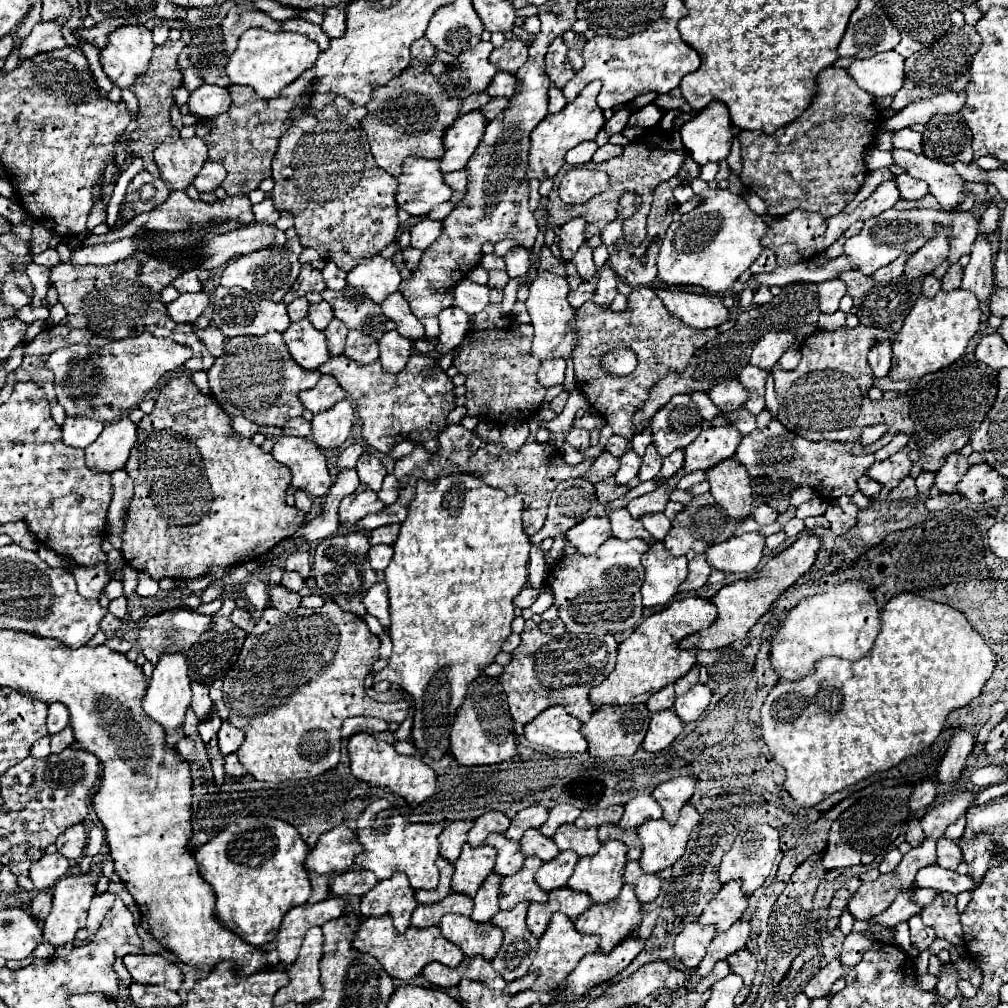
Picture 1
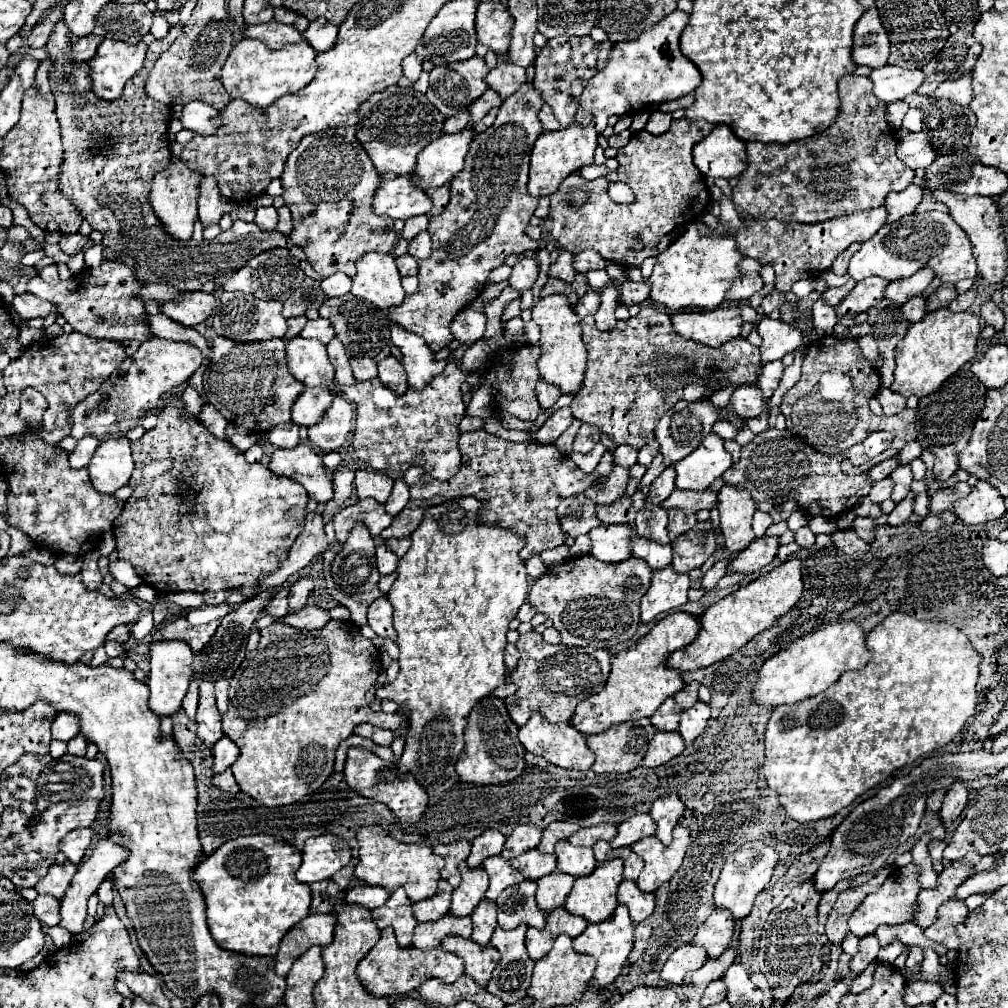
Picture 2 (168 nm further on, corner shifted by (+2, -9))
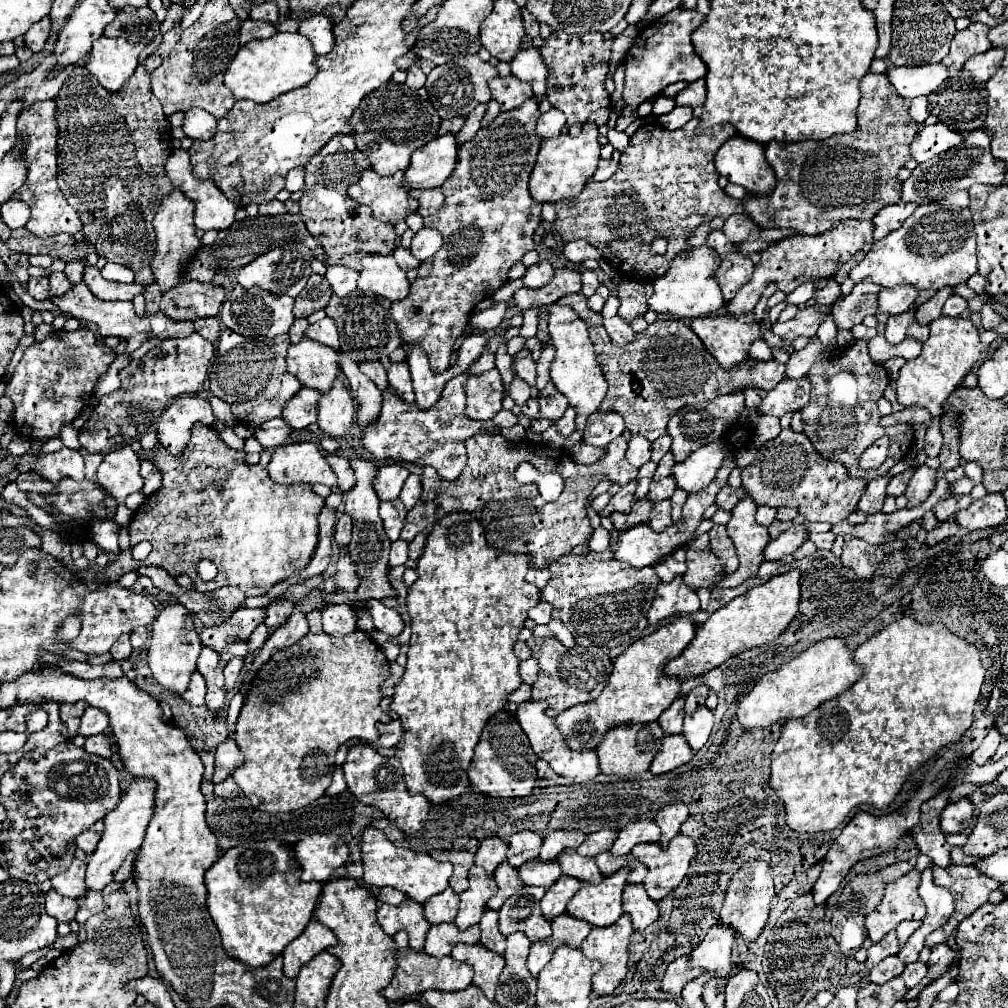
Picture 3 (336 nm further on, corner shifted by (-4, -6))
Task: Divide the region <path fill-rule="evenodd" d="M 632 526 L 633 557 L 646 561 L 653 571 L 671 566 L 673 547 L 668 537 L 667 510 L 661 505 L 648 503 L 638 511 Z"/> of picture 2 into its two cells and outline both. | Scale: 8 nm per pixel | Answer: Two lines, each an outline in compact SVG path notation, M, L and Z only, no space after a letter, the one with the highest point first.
M648 503L641 511L638 511L632 526L634 533L639 537L651 539L656 543L669 542L667 510L661 505Z
M635 533L631 539L631 551L633 557L646 561L653 571L671 566L673 561L671 542L667 544L656 543L651 539L639 537Z

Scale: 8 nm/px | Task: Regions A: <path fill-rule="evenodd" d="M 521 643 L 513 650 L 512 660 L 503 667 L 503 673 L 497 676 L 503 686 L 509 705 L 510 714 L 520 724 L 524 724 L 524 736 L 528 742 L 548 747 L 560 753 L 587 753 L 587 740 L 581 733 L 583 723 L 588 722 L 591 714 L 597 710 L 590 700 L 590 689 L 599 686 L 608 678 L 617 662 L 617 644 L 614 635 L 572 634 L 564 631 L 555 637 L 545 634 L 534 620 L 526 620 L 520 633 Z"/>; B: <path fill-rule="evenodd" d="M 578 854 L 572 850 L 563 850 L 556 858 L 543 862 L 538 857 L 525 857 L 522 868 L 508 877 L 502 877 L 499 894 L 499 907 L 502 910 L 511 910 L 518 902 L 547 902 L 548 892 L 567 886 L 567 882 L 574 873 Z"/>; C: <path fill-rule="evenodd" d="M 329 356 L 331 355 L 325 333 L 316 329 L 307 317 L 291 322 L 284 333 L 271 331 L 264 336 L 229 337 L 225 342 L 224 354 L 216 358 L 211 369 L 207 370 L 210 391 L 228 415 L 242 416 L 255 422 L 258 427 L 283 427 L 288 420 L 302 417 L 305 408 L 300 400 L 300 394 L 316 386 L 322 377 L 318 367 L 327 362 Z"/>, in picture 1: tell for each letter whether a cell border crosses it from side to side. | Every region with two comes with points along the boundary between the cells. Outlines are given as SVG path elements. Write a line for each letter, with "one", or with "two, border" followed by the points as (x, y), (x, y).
A: two, border (582, 723), (561, 705), (557, 704), (543, 709), (524, 725)
B: two, border (543, 862), (535, 872), (534, 878), (537, 884), (547, 892)
C: two, border (283, 333), (283, 342), (290, 356), (306, 369), (317, 369)

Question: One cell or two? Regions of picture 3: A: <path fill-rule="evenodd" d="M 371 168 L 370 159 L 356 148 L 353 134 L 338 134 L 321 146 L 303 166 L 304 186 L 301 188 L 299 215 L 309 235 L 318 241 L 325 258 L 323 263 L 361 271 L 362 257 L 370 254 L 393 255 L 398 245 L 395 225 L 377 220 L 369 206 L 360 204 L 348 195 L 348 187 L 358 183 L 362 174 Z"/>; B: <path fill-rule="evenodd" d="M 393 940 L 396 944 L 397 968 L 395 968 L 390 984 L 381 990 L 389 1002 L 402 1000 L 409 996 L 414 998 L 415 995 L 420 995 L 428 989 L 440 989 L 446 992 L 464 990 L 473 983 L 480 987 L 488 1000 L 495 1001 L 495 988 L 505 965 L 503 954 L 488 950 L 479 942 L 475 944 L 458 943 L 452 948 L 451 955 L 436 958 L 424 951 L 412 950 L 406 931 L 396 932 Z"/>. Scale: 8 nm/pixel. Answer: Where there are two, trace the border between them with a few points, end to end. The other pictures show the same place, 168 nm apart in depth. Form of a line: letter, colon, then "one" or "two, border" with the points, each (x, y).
A: one
B: two, border (451, 955), (456, 959), (465, 961), (471, 967), (473, 970), (473, 982)

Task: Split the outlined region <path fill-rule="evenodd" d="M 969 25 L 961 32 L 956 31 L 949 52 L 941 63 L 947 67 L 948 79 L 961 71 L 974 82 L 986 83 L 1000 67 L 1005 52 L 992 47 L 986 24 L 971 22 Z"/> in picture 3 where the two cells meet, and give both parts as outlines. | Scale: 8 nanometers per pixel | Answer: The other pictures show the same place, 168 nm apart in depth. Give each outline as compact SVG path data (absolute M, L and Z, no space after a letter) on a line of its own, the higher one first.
M971 22L967 28L956 31L954 39L942 64L947 67L948 79L960 73L967 60L974 55L984 54L990 50L992 43L987 34L989 27L981 22Z
M990 48L988 52L974 55L967 60L961 72L967 73L974 82L986 83L990 76L993 76L993 73L996 73L996 70L1000 67L1004 55L1004 50Z

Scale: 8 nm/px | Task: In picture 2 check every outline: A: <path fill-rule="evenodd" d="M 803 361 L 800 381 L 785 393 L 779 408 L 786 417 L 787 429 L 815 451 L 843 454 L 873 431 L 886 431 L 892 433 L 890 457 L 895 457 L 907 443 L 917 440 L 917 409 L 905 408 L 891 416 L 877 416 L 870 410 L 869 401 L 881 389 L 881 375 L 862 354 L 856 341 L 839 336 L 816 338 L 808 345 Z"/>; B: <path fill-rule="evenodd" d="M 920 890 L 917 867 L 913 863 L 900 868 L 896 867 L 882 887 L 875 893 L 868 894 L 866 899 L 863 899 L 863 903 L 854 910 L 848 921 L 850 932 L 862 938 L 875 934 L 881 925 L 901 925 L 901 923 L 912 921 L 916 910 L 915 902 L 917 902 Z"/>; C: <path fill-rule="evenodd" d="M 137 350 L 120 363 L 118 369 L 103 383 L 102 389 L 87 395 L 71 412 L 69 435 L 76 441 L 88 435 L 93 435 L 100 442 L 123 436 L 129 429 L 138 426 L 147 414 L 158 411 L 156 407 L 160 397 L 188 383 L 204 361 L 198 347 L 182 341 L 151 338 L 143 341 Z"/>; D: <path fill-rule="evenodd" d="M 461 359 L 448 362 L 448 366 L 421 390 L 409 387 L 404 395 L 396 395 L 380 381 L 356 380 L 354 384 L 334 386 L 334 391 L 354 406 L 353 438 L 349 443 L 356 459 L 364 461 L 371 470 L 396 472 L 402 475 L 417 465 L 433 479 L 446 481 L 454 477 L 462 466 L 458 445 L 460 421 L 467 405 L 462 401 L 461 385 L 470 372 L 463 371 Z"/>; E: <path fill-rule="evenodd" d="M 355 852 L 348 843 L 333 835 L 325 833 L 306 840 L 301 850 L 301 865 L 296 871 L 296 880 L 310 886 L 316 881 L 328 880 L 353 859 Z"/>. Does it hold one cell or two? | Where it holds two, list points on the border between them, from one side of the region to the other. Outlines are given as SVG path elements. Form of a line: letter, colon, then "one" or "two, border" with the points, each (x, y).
A: one
B: one
C: one
D: one
E: one

